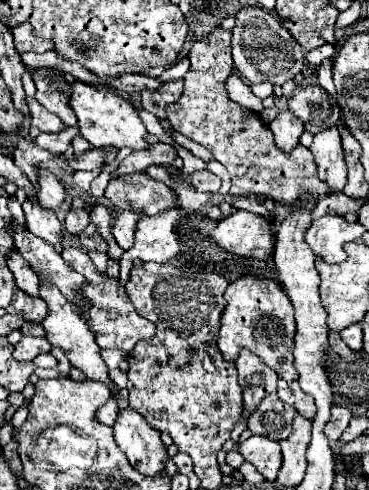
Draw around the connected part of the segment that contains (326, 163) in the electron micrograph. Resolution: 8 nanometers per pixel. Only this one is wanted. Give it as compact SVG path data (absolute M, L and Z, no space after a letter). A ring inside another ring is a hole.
M328 128L314 134L310 150L318 164L318 176L322 182L328 184L330 194L342 192L346 184L346 162L338 128Z

